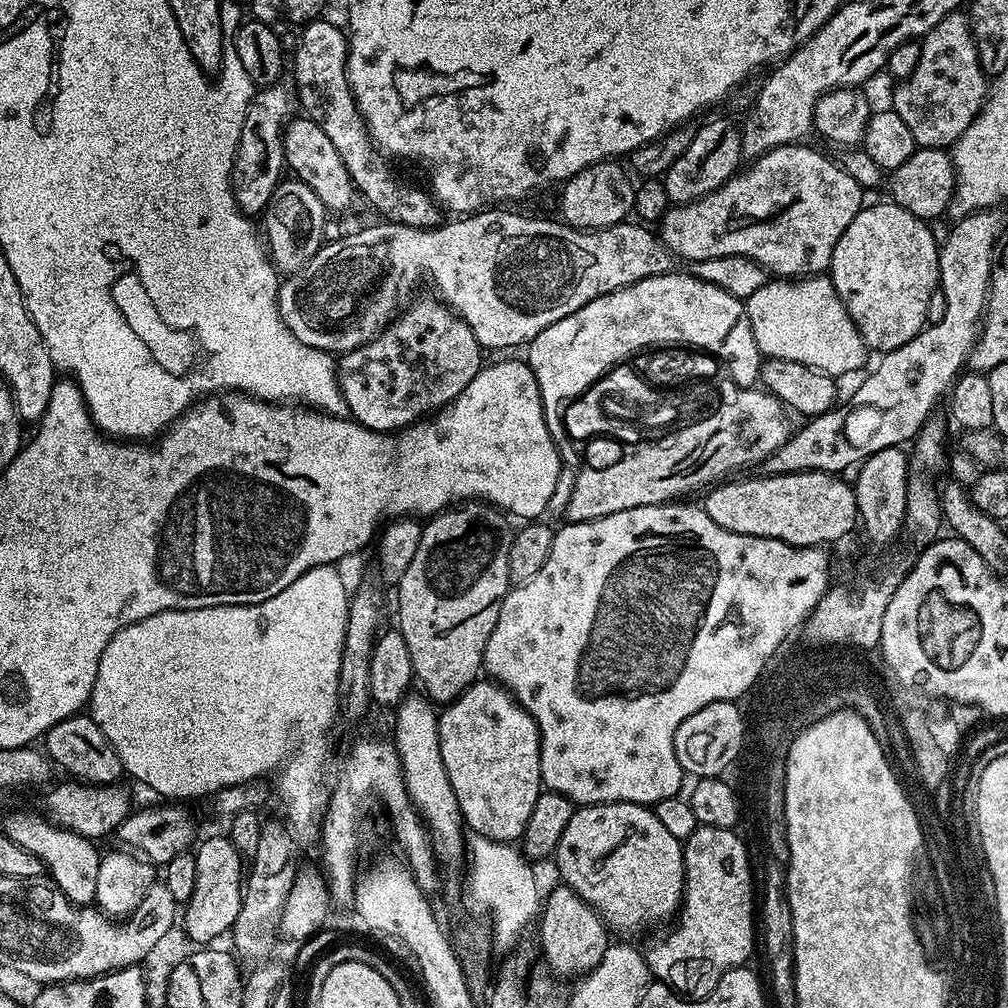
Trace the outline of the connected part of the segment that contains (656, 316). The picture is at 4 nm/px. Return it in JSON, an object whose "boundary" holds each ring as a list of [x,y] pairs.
{"boundary":[[[688,270],[642,278],[630,286],[602,294],[594,302],[586,302],[582,310],[554,322],[554,326],[546,326],[527,345],[526,363],[534,370],[546,426],[554,443],[564,444],[564,428],[560,428],[564,400],[576,396],[612,360],[620,360],[624,352],[632,352],[632,348],[640,348],[648,340],[692,340],[692,344],[708,344],[712,355],[720,352],[724,356],[724,368],[732,371],[731,383],[735,387],[754,388],[760,384],[762,357],[758,342],[754,342],[754,330],[750,330],[745,301]]]}

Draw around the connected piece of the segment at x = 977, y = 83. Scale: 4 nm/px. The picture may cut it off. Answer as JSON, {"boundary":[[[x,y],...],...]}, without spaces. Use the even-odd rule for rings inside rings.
{"boundary":[[[957,10],[946,14],[946,18],[942,18],[942,22],[938,22],[938,26],[934,26],[934,30],[930,30],[928,35],[923,37],[914,74],[910,74],[908,80],[899,81],[895,87],[896,93],[893,94],[890,104],[891,111],[896,112],[898,118],[902,118],[902,122],[906,122],[910,134],[914,134],[916,145],[921,148],[948,150],[958,138],[962,138],[966,126],[974,122],[974,118],[984,108],[984,102],[990,95],[990,80],[980,64],[972,25],[963,11]]]}

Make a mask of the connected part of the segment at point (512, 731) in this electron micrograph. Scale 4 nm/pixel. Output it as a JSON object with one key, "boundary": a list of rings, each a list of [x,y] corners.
{"boundary":[[[491,678],[477,679],[457,700],[452,701],[439,713],[438,716],[438,742],[442,750],[442,763],[446,766],[446,778],[450,778],[450,786],[454,786],[454,798],[458,798],[460,813],[464,815],[465,825],[475,835],[485,836],[491,840],[502,840],[505,842],[516,842],[521,839],[526,830],[526,822],[530,822],[530,813],[534,810],[534,802],[538,802],[542,791],[542,781],[540,778],[540,731],[536,725],[536,720],[525,708],[521,708],[508,689]]]}

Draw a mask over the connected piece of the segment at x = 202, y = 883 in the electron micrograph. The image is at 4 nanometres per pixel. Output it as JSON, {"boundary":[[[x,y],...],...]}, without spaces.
{"boundary":[[[224,834],[210,837],[200,849],[198,848],[194,852],[196,858],[194,890],[188,903],[182,908],[182,927],[193,945],[208,946],[219,941],[216,939],[223,932],[224,935],[231,933],[238,918],[238,910],[242,910],[246,860]]]}

